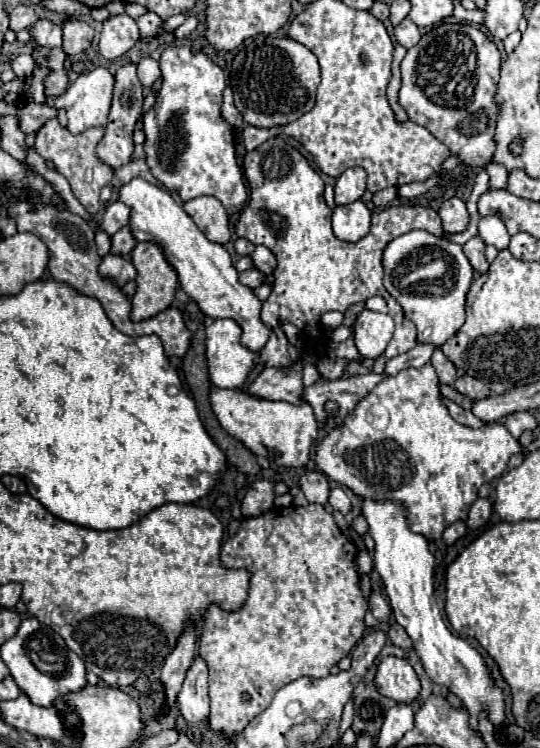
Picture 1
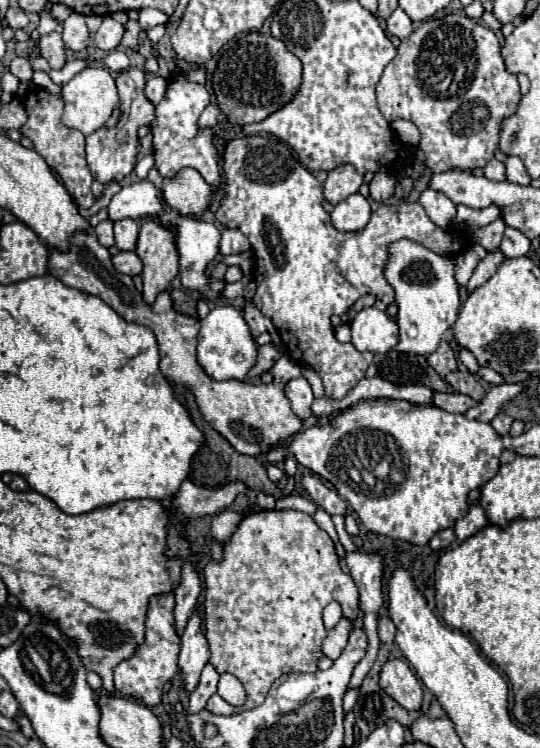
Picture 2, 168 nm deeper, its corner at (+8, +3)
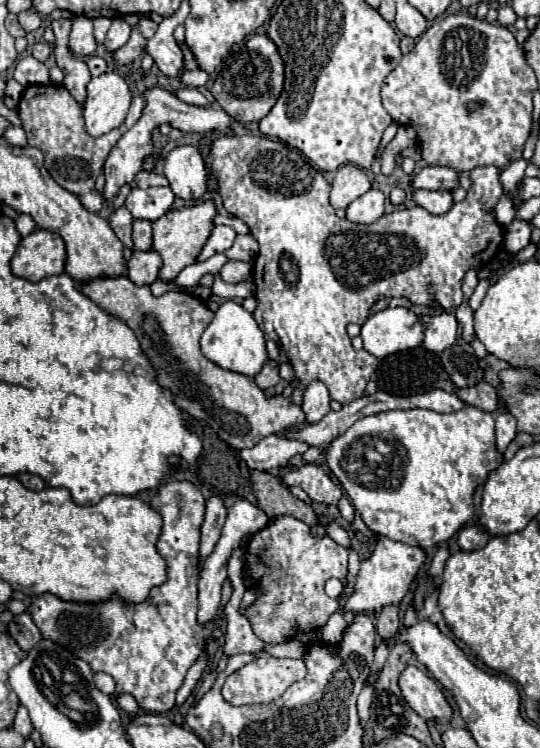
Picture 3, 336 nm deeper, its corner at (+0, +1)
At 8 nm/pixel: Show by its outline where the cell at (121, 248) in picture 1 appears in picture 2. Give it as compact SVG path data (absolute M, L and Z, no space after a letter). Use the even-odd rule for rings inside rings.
M129 218L115 222L115 246L119 250L135 250L137 236L139 236L139 222Z

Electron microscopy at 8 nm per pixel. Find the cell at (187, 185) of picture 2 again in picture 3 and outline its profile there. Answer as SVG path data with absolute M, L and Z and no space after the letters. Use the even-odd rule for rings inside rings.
M181 146L167 154L165 176L181 200L199 200L207 192L207 168L195 146Z

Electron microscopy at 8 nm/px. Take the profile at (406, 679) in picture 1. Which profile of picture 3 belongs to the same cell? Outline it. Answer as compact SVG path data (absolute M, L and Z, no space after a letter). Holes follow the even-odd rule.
M407 666L399 676L399 688L405 702L425 720L447 722L451 718L451 706L447 704L441 688L433 678L421 672L417 666Z

